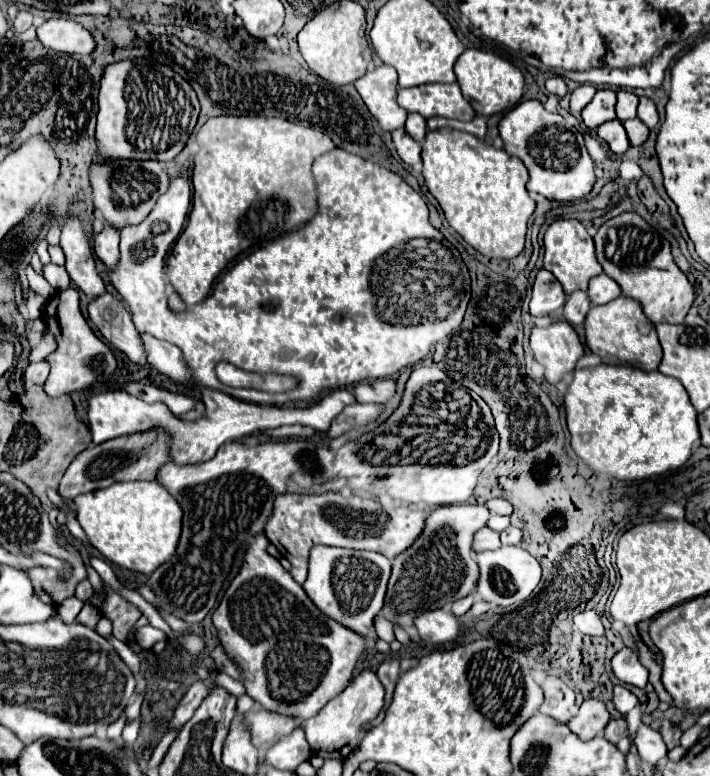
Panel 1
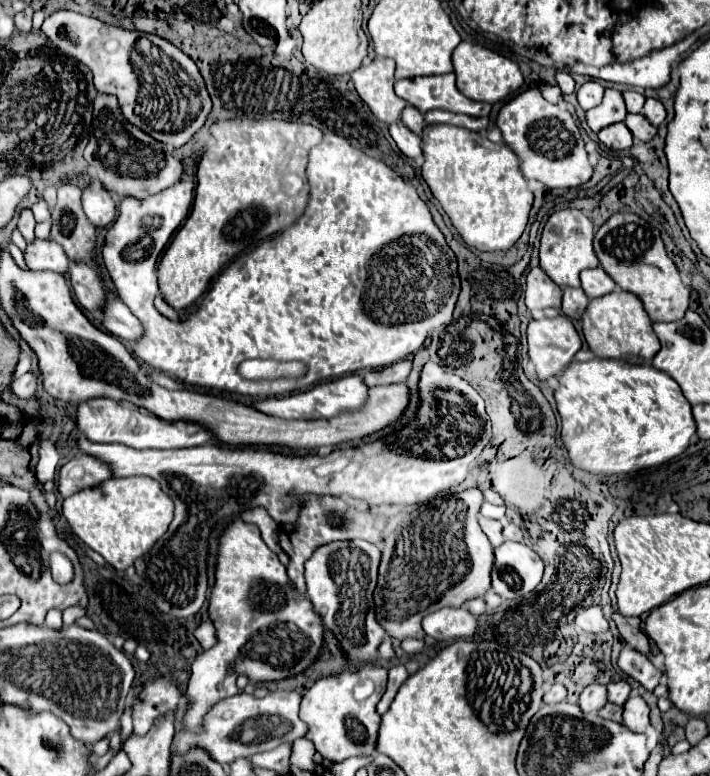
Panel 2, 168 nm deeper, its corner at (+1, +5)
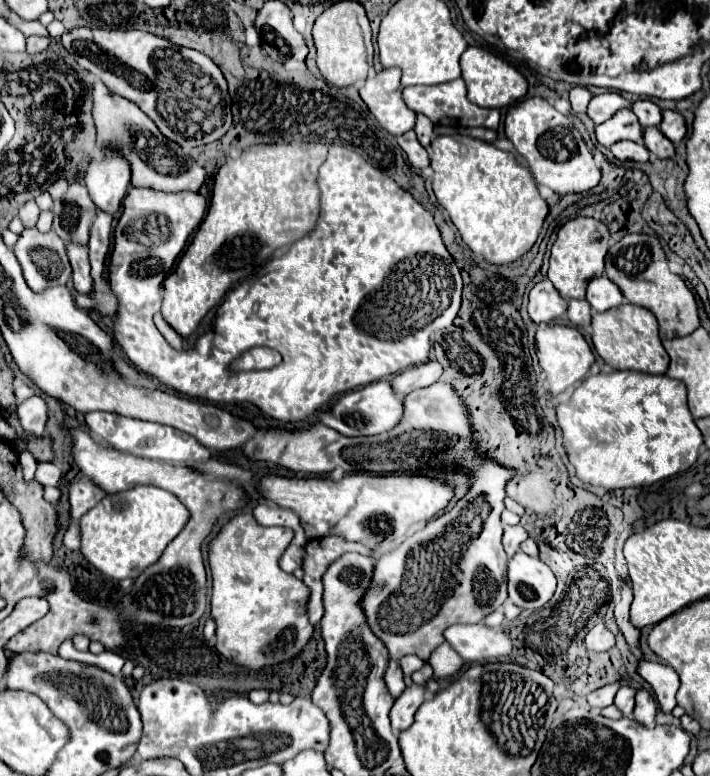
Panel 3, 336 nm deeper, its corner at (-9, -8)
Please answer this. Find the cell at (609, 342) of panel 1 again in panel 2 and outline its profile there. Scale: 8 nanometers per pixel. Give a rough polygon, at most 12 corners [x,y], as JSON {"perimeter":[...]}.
{"perimeter":[[621,289],[581,317],[601,359],[649,365],[659,339],[643,303]]}

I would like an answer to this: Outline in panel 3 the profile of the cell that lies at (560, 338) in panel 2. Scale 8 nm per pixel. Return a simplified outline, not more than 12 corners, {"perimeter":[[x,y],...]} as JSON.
{"perimeter":[[541,326],[539,366],[557,396],[595,362],[573,326]]}

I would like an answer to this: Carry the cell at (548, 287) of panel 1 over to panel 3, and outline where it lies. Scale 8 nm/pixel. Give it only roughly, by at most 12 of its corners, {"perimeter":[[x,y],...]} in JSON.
{"perimeter":[[545,278],[529,292],[533,322],[565,314],[567,300]]}

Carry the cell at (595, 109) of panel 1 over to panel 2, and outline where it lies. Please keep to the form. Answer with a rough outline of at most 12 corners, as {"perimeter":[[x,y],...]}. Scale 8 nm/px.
{"perimeter":[[617,89],[587,111],[593,133],[625,121],[627,109]]}

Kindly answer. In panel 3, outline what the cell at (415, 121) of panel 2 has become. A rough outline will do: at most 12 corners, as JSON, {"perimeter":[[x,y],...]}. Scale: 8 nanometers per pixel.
{"perimeter":[[417,114],[415,134],[425,148],[433,138],[433,122]]}

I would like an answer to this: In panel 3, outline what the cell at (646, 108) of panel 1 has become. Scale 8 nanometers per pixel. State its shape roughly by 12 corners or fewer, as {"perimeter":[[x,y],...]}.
{"perimeter":[[673,110],[663,112],[659,130],[679,144],[685,136],[685,120]]}

